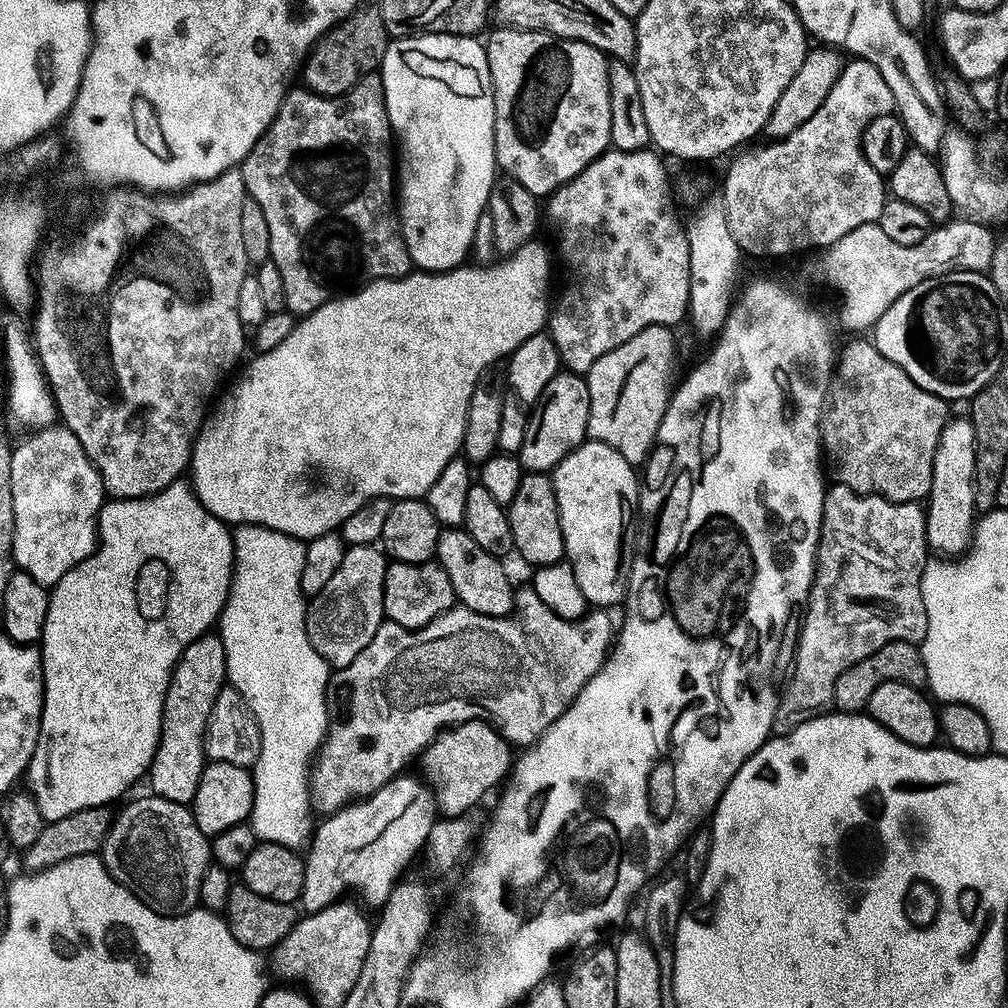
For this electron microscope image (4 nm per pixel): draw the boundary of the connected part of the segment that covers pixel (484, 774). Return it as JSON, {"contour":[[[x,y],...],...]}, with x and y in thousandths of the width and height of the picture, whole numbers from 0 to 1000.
{"contour":[[[464,714],[440,723],[418,747],[418,756],[420,771],[430,784],[436,807],[442,812],[454,811],[469,805],[488,782],[501,775],[510,758],[510,744],[487,718]]]}

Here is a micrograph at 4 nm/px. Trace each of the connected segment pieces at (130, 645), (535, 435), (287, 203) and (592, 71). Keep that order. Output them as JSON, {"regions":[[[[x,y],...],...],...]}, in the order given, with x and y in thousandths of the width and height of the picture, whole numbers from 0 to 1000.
{"regions":[[[[186,475],[175,476],[160,488],[143,492],[139,496],[108,495],[100,504],[97,513],[97,543],[87,555],[73,562],[51,584],[46,605],[46,621],[38,640],[40,655],[44,659],[44,703],[40,713],[40,731],[26,763],[26,782],[38,796],[38,804],[42,804],[45,814],[65,812],[77,804],[110,799],[110,794],[117,793],[138,770],[140,773],[146,767],[159,735],[161,700],[171,663],[177,657],[181,645],[185,645],[185,641],[188,641],[188,637],[192,637],[197,631],[203,630],[209,624],[206,623],[209,619],[211,622],[217,616],[218,606],[222,604],[226,587],[230,584],[231,559],[230,528],[227,521],[203,506]]],[[[558,367],[540,384],[532,404],[525,414],[518,442],[512,450],[519,467],[549,467],[554,458],[567,448],[582,434],[584,417],[584,385],[582,378],[574,371]]],[[[366,73],[359,76],[347,90],[340,91],[338,95],[319,95],[305,86],[297,86],[291,86],[285,92],[282,102],[270,119],[270,124],[254,138],[253,145],[244,153],[244,157],[238,160],[236,166],[240,181],[243,182],[245,197],[256,200],[264,216],[264,224],[268,224],[268,260],[276,264],[276,272],[280,272],[283,307],[289,310],[291,314],[301,315],[342,288],[352,287],[370,278],[394,278],[410,269],[411,263],[403,248],[395,206],[391,201],[391,132],[381,100],[381,83],[376,74]]],[[[493,27],[491,31],[492,33],[482,40],[482,51],[488,78],[488,92],[492,102],[492,128],[490,129],[492,165],[501,176],[518,181],[518,185],[522,185],[522,188],[526,188],[526,192],[530,192],[534,196],[543,196],[563,179],[568,179],[576,169],[585,165],[585,161],[592,159],[598,151],[604,150],[606,144],[605,81],[603,80],[605,60],[600,53],[594,52],[592,48],[581,42],[559,40],[544,32],[520,32],[516,28],[498,27]]]]}

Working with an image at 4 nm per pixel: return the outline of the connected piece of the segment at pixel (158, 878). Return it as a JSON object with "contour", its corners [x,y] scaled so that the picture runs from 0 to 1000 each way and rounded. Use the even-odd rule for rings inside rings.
{"contour":[[[154,788],[131,794],[112,816],[101,842],[107,866],[158,909],[184,909],[198,897],[200,875],[211,856],[208,831],[196,823],[188,799],[169,800]]]}

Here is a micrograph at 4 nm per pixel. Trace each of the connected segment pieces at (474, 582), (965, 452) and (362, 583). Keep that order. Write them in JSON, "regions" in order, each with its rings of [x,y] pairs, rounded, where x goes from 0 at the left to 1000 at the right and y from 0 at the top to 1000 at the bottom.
{"regions":[[[[459,523],[438,527],[431,556],[442,565],[442,573],[446,573],[446,581],[450,581],[452,594],[459,602],[483,611],[503,611],[509,606],[510,583],[508,587],[508,575],[496,561],[499,560],[497,553],[482,550]]],[[[941,416],[933,426],[931,442],[927,446],[925,459],[925,477],[919,493],[919,507],[917,509],[917,525],[921,535],[922,545],[937,554],[948,554],[960,547],[966,527],[966,513],[969,511],[968,502],[968,432],[963,416]]],[[[364,540],[363,542],[348,542],[344,545],[342,553],[339,554],[339,560],[332,566],[331,571],[327,573],[323,581],[320,581],[317,588],[309,592],[305,600],[302,616],[304,617],[304,629],[319,649],[319,653],[330,664],[342,663],[344,659],[349,659],[359,645],[371,633],[375,621],[381,618],[383,612],[381,609],[381,578],[385,568],[386,553],[373,540]]]]}

